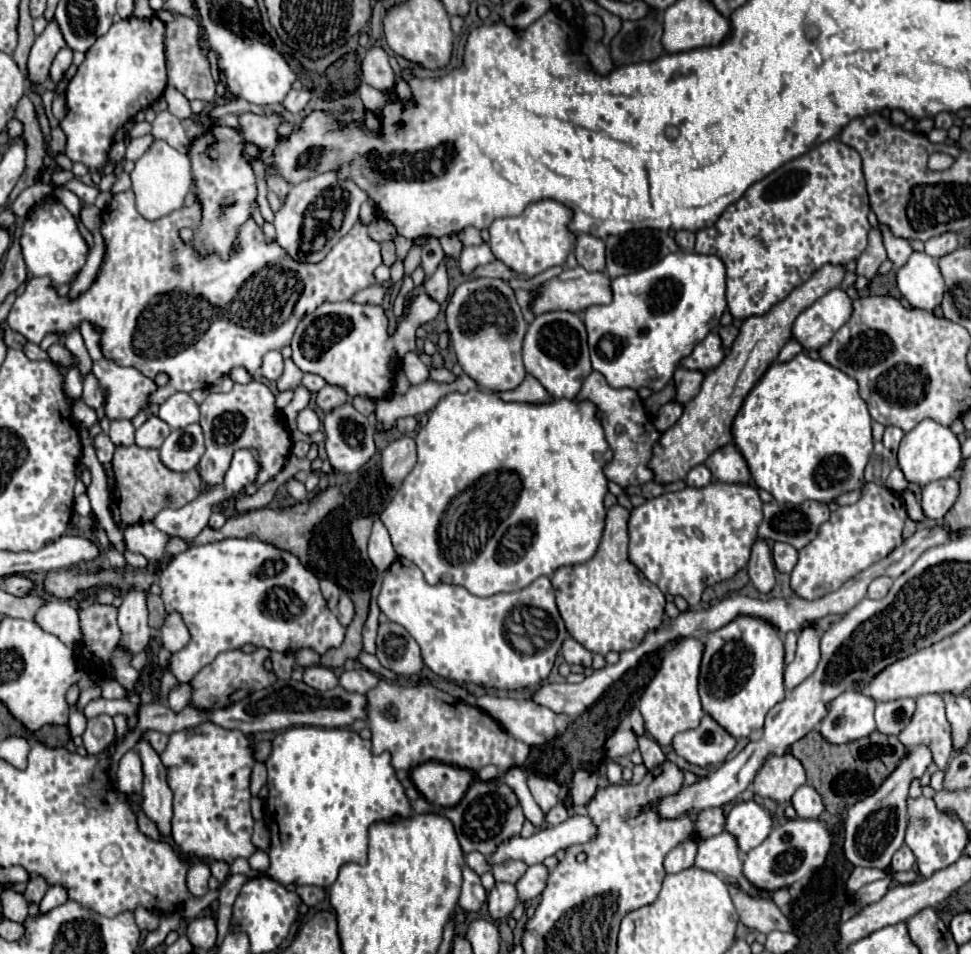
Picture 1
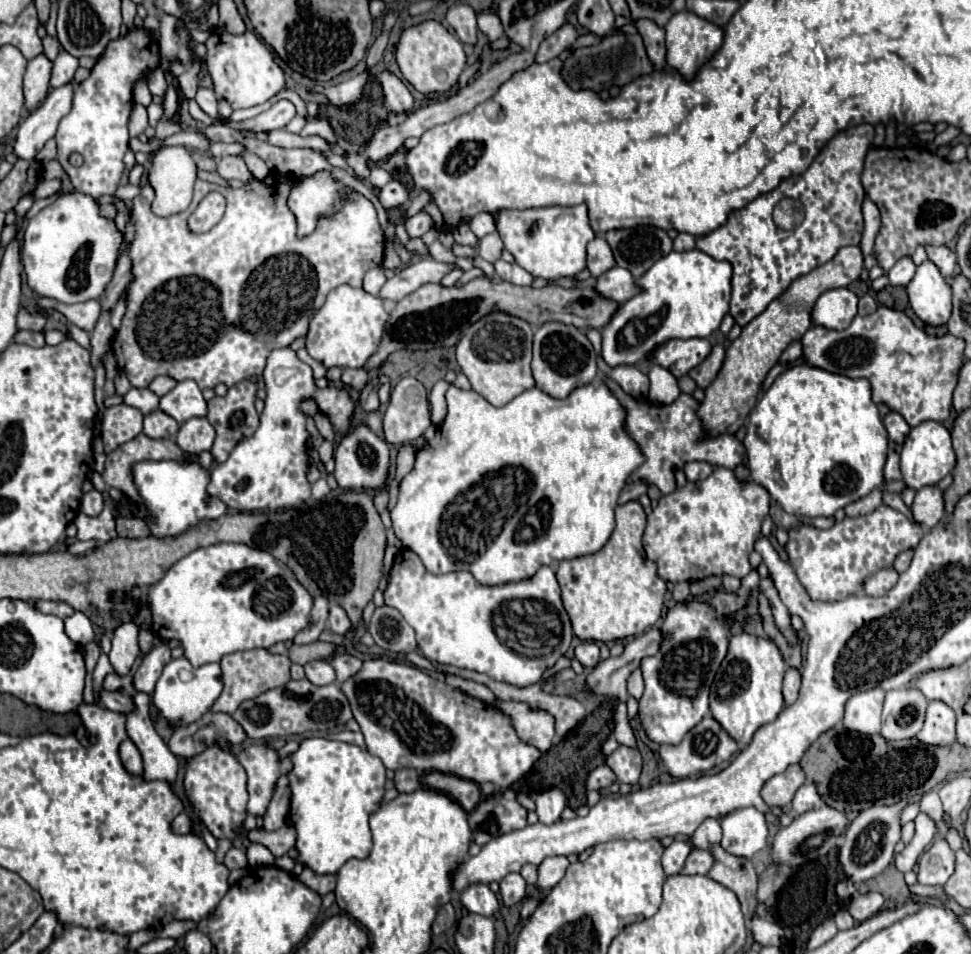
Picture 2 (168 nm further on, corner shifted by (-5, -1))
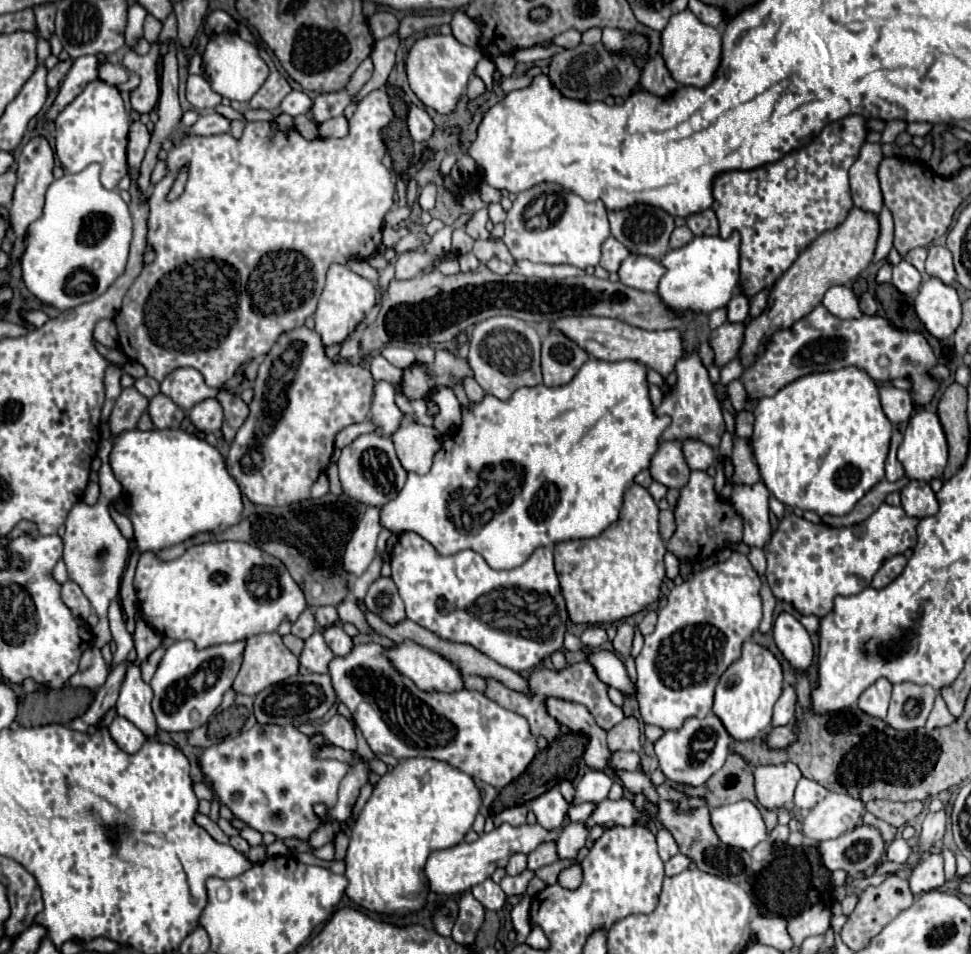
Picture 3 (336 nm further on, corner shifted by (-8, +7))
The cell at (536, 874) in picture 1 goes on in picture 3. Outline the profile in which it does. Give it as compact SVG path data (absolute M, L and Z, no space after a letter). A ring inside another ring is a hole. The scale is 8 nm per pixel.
M567 822L557 840L559 858L573 860L579 854L579 850L585 846L587 836L589 836L589 828L585 826L585 822Z

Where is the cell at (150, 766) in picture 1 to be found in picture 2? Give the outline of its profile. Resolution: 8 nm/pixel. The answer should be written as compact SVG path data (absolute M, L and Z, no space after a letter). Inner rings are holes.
M138 692L134 696L136 712L126 714L126 730L128 738L136 744L144 758L144 778L150 780L164 780L174 786L178 776L178 760L168 750L164 740L156 734L152 720L150 720L150 696Z

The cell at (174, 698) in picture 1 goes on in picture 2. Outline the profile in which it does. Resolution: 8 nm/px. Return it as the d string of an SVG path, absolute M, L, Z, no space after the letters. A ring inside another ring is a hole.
M176 658L164 668L162 676L158 678L152 700L168 722L192 724L210 710L210 706L220 696L220 692L222 692L220 664L204 664L200 668L194 668L186 658ZM158 692L162 692L162 694L158 696Z

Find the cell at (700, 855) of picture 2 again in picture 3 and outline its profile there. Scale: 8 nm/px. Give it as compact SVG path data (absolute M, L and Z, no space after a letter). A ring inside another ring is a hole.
M675 854L673 858L669 858L669 860L665 862L665 876L675 876L675 874L687 870L687 868L689 868L689 862L691 862L691 860L689 860L687 856Z

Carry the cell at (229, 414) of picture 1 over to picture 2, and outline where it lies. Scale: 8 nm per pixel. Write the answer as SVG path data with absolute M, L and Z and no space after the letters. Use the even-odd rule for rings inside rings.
M244 380L244 382L234 384L224 398L214 396L212 400L208 400L208 416L206 418L216 430L216 440L214 440L214 446L210 450L212 456L214 456L214 462L218 462L218 464L224 462L240 440L248 438L250 434L254 434L254 430L258 430L260 416L258 416L258 412L254 408L256 392L258 392L258 386L254 382L250 382L250 380Z

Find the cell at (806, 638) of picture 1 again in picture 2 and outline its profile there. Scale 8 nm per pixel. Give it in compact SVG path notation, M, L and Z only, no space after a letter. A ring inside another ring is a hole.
M788 668L786 670L786 676L784 676L784 702L786 704L794 704L796 698L798 698L798 690L800 690L800 684L802 684L802 674L798 668Z

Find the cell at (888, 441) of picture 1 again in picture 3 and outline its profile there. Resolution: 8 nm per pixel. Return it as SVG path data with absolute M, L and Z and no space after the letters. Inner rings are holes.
M879 386L879 396L881 396L883 412L895 426L905 424L911 418L913 406L911 406L909 390L899 390L895 386Z

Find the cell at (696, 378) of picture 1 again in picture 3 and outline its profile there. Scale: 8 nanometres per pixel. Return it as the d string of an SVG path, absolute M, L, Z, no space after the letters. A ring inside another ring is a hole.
M725 322L711 332L709 342L715 350L715 364L719 368L739 354L743 346L743 332L745 332L745 324L735 324L735 322Z

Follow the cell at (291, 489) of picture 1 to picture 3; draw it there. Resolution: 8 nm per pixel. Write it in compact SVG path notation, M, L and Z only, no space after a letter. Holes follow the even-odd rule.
M305 326L293 328L279 336L269 354L261 360L257 378L253 380L253 400L249 404L249 416L239 428L227 456L227 470L237 480L241 492L253 504L265 506L289 506L293 502L307 500L311 486L331 462L335 436L349 424L367 420L373 376L363 364L333 362L325 354L321 336Z

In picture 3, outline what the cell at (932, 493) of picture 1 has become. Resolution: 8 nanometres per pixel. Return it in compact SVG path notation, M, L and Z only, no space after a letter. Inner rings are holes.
M909 480L909 484L901 488L901 506L909 516L915 518L933 516L939 510L939 502L931 486L927 482L917 480Z

